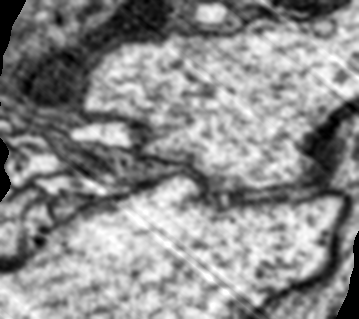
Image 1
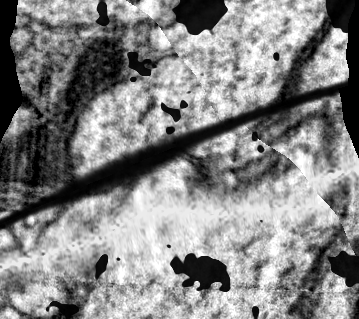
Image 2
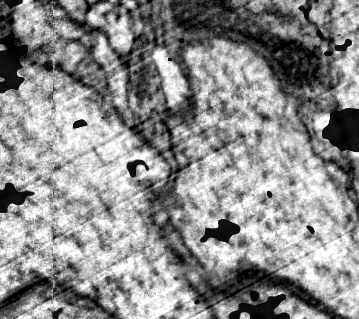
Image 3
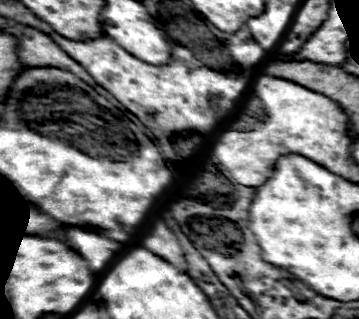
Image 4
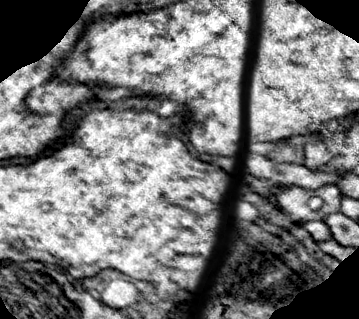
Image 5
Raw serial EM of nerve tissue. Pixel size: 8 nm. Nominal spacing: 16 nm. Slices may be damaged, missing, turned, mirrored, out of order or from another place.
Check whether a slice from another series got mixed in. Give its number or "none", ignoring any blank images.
4

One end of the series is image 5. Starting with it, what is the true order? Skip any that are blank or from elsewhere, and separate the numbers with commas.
5, 2, 3, 1

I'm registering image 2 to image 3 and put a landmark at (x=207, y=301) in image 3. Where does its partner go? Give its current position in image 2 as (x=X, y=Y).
(x=301, y=118)

